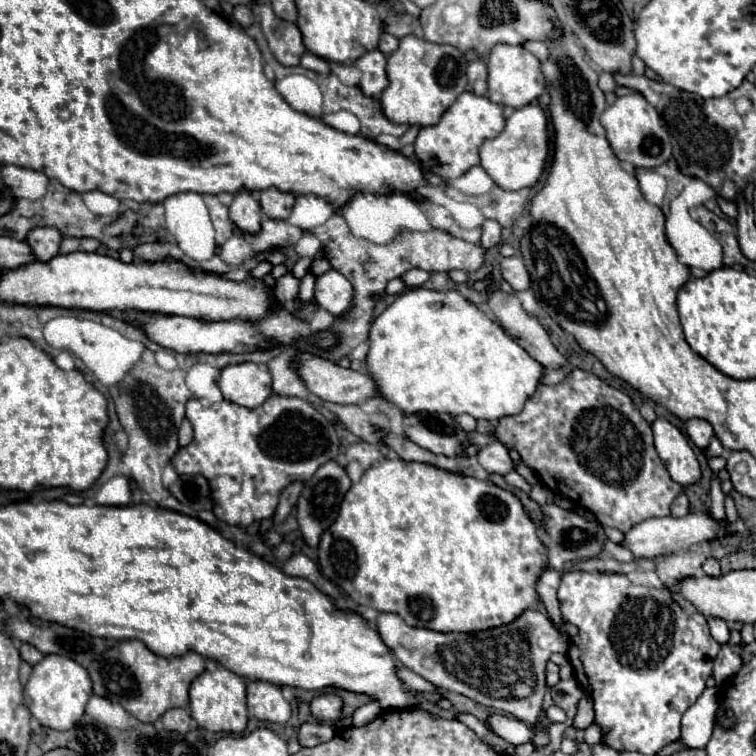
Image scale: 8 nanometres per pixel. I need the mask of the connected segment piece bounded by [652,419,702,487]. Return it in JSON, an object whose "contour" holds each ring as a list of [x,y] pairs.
{"contour":[[[656,419],[652,423],[652,431],[658,457],[668,469],[670,477],[682,487],[690,487],[700,481],[702,471],[696,453],[682,437],[678,427],[674,427],[668,419]]]}

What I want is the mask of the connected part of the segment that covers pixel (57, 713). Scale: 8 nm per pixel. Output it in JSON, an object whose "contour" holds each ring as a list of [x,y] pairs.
{"contour":[[[44,655],[44,659],[38,665],[34,665],[30,679],[24,687],[24,699],[26,699],[26,707],[30,709],[30,713],[44,727],[50,727],[56,731],[66,731],[66,729],[74,727],[74,723],[84,715],[84,707],[86,707],[90,695],[92,695],[92,681],[88,679],[88,671],[80,663],[76,663],[74,659],[68,659],[64,655]]]}

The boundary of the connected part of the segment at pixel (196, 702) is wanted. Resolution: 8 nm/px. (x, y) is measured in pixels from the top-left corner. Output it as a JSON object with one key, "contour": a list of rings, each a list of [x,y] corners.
{"contour":[[[222,665],[214,673],[204,671],[190,685],[190,713],[202,729],[214,733],[242,733],[248,723],[246,681]]]}

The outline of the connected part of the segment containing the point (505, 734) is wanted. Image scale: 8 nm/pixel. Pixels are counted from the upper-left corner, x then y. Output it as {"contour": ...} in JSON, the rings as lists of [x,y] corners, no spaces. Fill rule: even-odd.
{"contour":[[[504,713],[488,715],[486,721],[488,721],[492,733],[496,733],[498,737],[502,737],[504,741],[508,741],[508,743],[514,745],[514,747],[530,741],[532,735],[534,735],[534,731],[528,729],[524,723],[520,723],[518,719],[510,719],[510,717],[506,717]]]}

